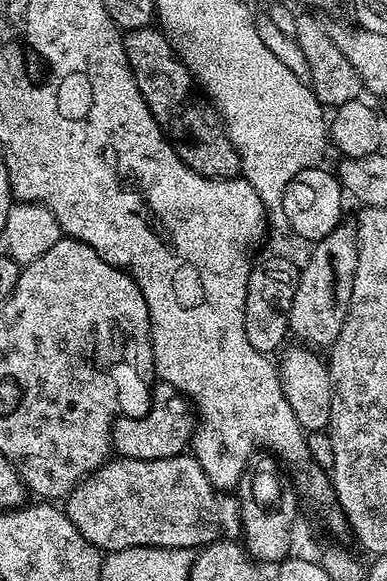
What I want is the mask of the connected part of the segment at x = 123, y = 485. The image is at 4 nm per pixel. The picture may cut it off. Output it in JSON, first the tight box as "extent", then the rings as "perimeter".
{"extent":[64,453,242,553],"perimeter":[[[190,453],[156,461],[111,458],[66,496],[64,510],[72,525],[103,553],[129,547],[201,549],[219,540],[237,540],[242,533],[237,498],[220,493]]]}

